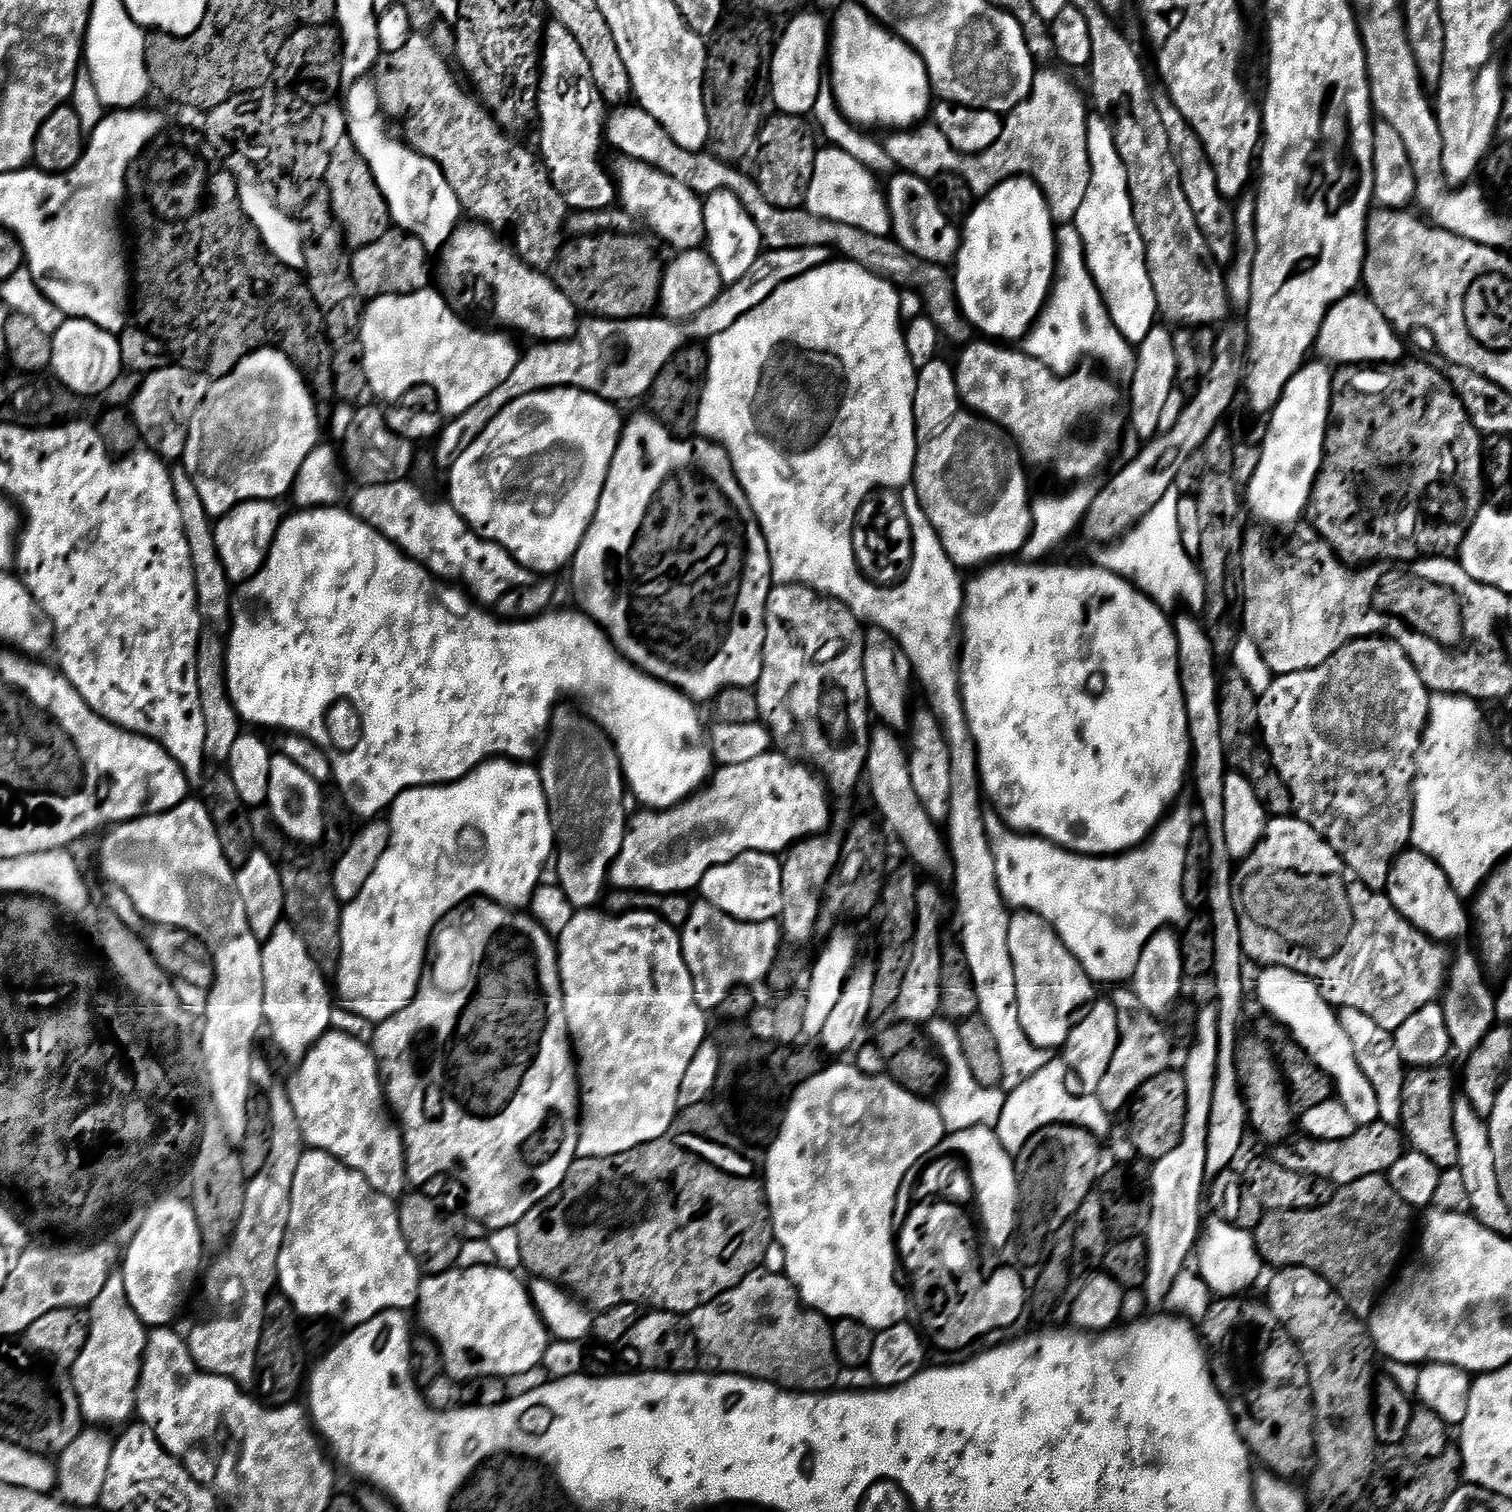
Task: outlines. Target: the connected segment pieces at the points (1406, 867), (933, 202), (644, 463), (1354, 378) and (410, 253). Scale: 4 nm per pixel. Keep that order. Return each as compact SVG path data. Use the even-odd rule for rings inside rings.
M1405 850L1400 853L1400 856L1396 859L1394 866L1390 870L1386 894L1393 906L1403 914L1405 919L1431 940L1445 942L1444 940L1456 940L1459 936L1466 935L1467 932L1469 935L1470 912L1466 907L1465 901L1456 893L1454 886L1450 886L1450 882L1446 878L1444 871L1429 856L1421 852Z
M900 172L886 187L888 213L892 219L894 239L910 254L931 264L948 266L953 263L960 249L961 229L945 214L940 199L934 194L929 181Z
M643 415L636 416L629 424L627 421L623 425L618 448L614 450L610 470L606 474L606 484L602 486L598 508L570 565L572 588L580 599L579 607L584 615L604 629L612 647L629 664L639 668L647 676L653 676L654 679L683 692L693 702L712 702L719 692L724 692L727 688L752 688L760 680L766 642L766 602L774 587L770 554L760 523L752 512L750 502L723 447L703 438L677 438L667 428L663 428L655 416Z
M1409 359L1387 366L1344 366L1332 377L1332 405L1328 415L1328 433L1324 443L1324 457L1320 473L1308 499L1307 519L1317 534L1332 547L1333 552L1349 566L1372 566L1375 560L1384 562L1415 562L1425 558L1448 558L1459 553L1462 542L1485 503L1484 445L1482 433L1470 422L1456 391L1450 386L1443 371L1428 364Z
M389 230L378 238L378 242L352 252L351 280L358 285L356 291L364 298L414 294L429 287L428 259L430 253L418 237L408 232Z

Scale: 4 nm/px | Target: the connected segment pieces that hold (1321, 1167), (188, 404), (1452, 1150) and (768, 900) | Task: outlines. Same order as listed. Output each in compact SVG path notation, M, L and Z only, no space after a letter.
M1377 1122L1357 1127L1350 1138L1341 1140L1318 1140L1308 1142L1304 1148L1303 1171L1309 1176L1319 1176L1329 1185L1343 1186L1358 1182L1358 1178L1383 1176L1402 1158L1406 1151L1406 1140L1401 1129L1393 1124Z
M165 366L147 373L141 379L140 389L137 390L130 405L130 415L140 432L141 441L161 460L179 461L186 450L186 438L192 415L196 413L206 394L206 385L197 372L179 366Z
M1447 1067L1418 1068L1409 1071L1404 1078L1402 1090L1402 1114L1400 1124L1407 1143L1415 1151L1426 1154L1430 1162L1441 1168L1454 1168L1458 1162L1458 1138L1454 1134L1452 1113L1452 1076Z
M743 852L722 866L714 866L702 878L698 889L703 903L722 910L736 920L766 922L782 914L782 864L770 852Z

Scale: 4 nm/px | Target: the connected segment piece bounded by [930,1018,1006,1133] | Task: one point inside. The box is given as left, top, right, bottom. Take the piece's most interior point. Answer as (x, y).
(966, 1105)

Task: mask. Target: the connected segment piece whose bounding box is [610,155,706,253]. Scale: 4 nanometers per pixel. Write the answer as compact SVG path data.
M617 155L615 159L612 166L610 164L610 168L614 173L619 207L633 218L641 216L656 231L657 238L665 240L670 247L676 248L677 253L699 249L706 240L704 235L704 200L686 186L682 186L682 182L670 178L668 174L662 174L657 168L651 168L646 162L638 162L634 158L622 155Z

